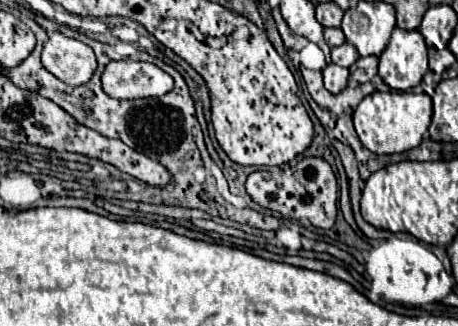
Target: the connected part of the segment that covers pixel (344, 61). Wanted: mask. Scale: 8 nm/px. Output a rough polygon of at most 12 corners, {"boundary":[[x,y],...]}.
{"boundary":[[350,43],[332,49],[332,63],[350,67],[358,51]]}

